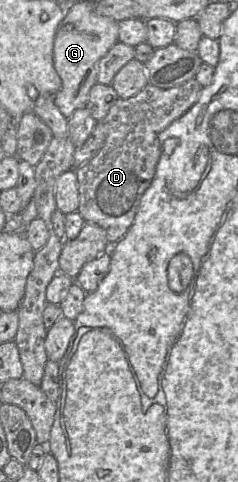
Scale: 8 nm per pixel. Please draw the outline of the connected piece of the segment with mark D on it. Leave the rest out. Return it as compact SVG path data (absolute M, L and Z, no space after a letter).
M195 78L190 79L179 86L168 88L168 89L159 88L148 83L135 96L127 99L119 98L109 109L109 112L107 113L106 117L102 121L97 121L97 122L103 122L103 124L106 127L106 140L101 150L90 161L83 164L79 168L75 169L77 174L78 191L79 191L79 207L77 211L81 214L81 216L86 222L93 222L98 226L100 226L106 232L107 240L110 244L110 247L113 246L118 240L123 238L126 232L128 231L128 229L131 227L135 218L135 214L139 207L141 197L144 194L144 192L148 189L148 187L150 186L154 178L156 166L160 157L159 134L165 128L167 128L173 121L180 118L191 106L194 105L194 103L197 101L200 95L201 90L202 90L202 86L198 81L195 80Z

